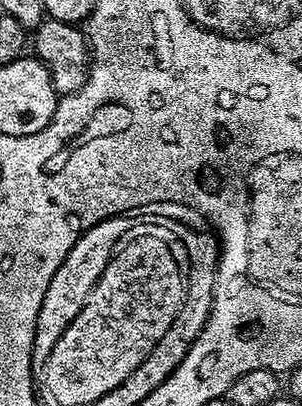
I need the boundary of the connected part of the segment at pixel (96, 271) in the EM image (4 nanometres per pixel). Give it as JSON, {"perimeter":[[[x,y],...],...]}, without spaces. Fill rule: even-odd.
{"perimeter":[[[118,217],[95,225],[74,242],[71,253],[63,261],[63,265],[59,265],[59,273],[55,273],[47,293],[41,296],[39,321],[35,333],[35,345],[33,346],[34,376],[44,376],[45,366],[55,349],[55,345],[59,345],[63,333],[67,333],[67,329],[75,321],[75,317],[79,317],[79,313],[87,305],[95,285],[103,277],[107,265],[113,260],[118,248],[122,246],[123,240],[130,234],[130,232],[128,233],[129,221],[128,218]]]}

